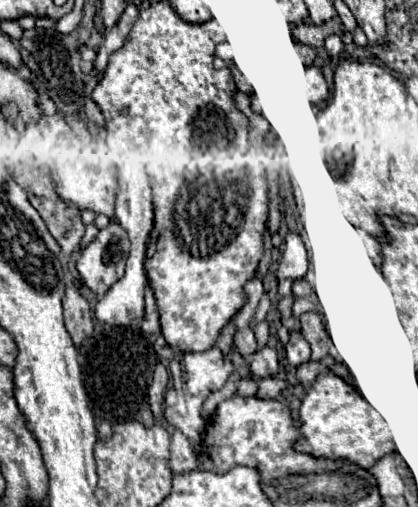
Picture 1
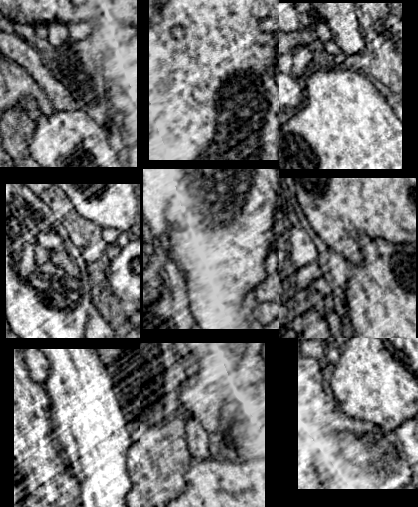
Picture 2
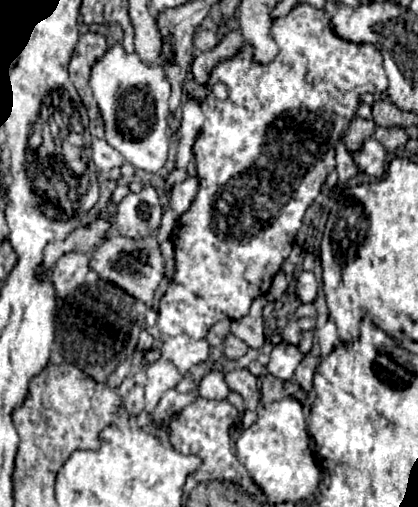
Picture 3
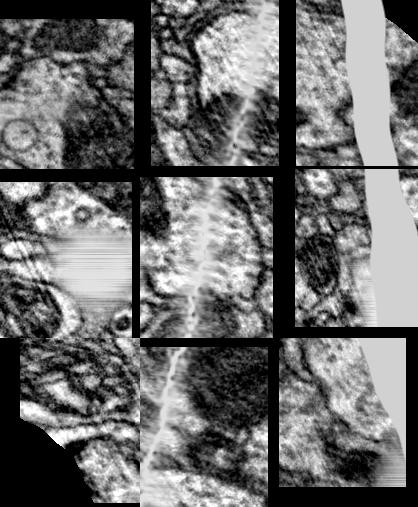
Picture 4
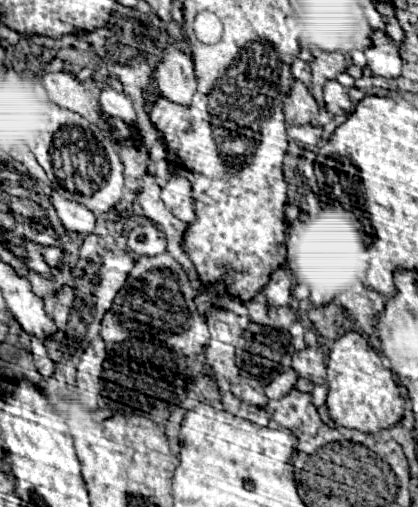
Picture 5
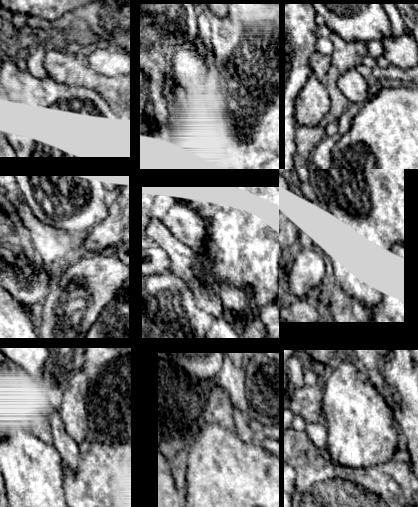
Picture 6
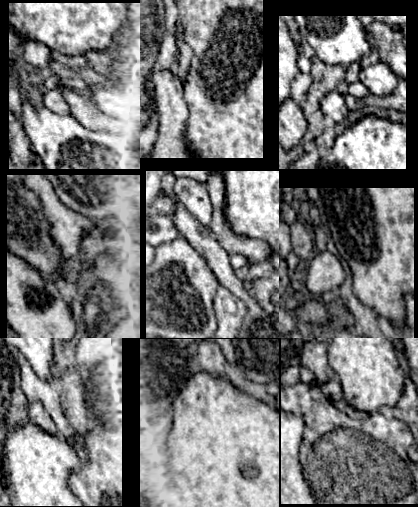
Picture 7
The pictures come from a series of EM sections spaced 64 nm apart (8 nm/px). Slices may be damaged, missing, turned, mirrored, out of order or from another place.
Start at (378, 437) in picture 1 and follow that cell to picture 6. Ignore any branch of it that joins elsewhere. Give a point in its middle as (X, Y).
(360, 433)

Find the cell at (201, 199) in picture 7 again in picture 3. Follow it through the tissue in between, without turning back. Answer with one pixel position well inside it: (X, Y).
(181, 198)

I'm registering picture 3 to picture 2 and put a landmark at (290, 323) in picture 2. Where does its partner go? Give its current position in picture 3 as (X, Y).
(257, 352)

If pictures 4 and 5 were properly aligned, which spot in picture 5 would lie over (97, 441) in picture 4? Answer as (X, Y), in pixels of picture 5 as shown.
(0, 290)

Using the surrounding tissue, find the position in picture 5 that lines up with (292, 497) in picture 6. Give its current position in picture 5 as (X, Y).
(296, 463)

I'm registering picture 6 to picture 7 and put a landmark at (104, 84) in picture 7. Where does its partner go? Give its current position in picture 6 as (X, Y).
(90, 42)

